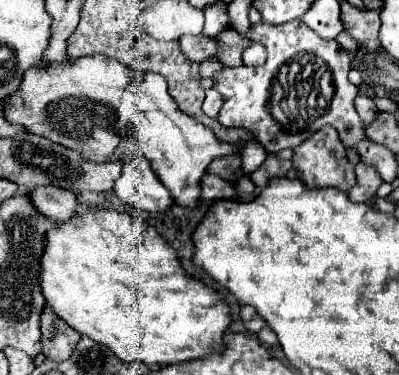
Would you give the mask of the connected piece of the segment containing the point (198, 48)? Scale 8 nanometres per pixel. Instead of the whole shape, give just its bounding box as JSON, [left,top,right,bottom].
[179,35,219,61]

